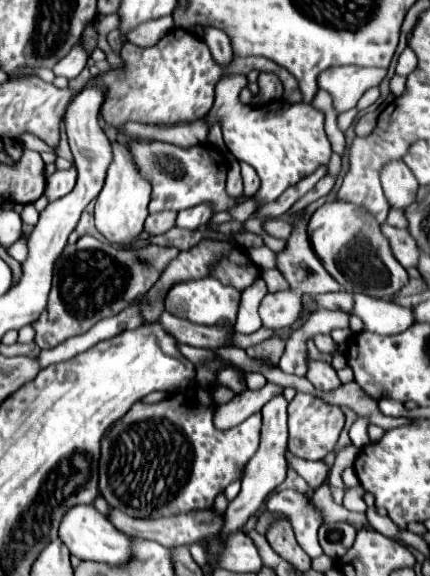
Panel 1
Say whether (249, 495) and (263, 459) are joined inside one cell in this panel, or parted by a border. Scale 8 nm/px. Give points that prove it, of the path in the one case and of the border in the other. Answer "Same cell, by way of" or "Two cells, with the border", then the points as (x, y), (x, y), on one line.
Same cell, by way of (260, 476)

